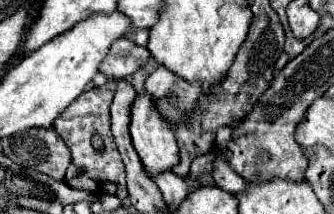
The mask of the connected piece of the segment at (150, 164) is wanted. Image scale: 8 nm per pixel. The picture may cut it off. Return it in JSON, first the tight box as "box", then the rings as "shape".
{"box":[129,91,179,177],"shape":[[[145,91],[137,93],[135,101],[131,103],[129,133],[131,133],[131,139],[133,139],[135,151],[139,153],[149,177],[155,177],[163,171],[169,171],[173,165],[179,163],[179,149],[177,149],[177,141],[173,137],[171,125],[167,121],[163,121],[163,117],[159,117],[159,111],[155,109],[155,101],[151,101],[151,95],[145,93]]]}

